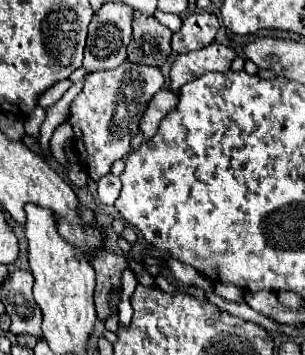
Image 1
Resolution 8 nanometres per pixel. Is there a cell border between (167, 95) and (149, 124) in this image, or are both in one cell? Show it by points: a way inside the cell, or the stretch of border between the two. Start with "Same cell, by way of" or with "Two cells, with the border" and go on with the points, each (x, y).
Same cell, by way of (152, 111)

